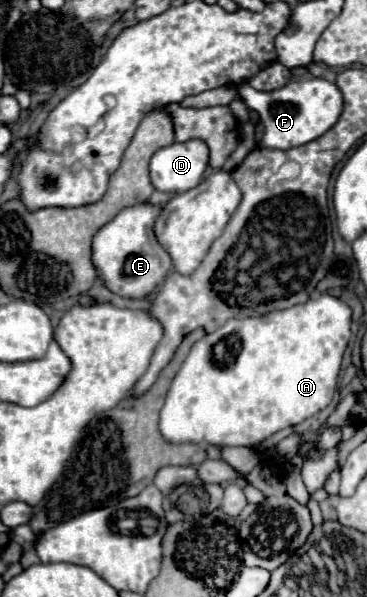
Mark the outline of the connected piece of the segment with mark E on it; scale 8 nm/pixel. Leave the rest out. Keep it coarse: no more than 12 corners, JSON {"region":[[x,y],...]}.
{"region":[[161,206],[123,208],[93,238],[105,286],[149,294],[171,270]]}

